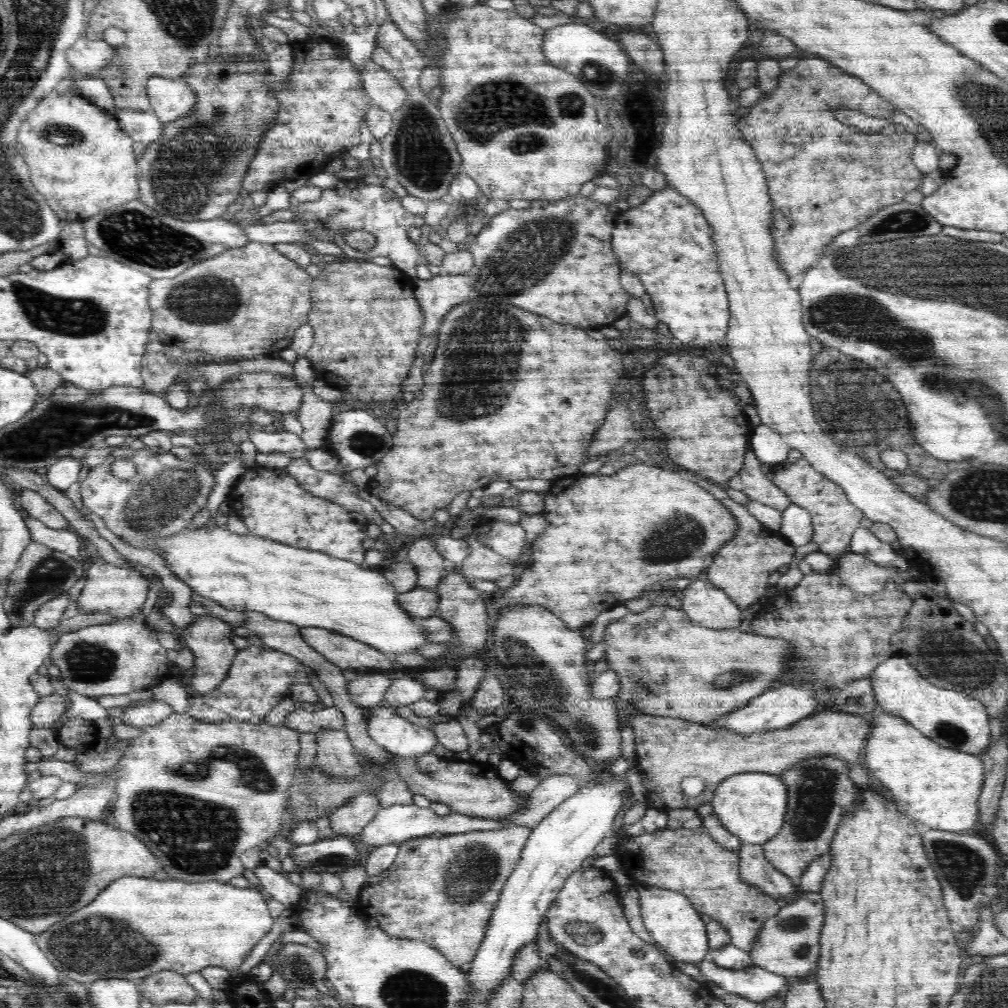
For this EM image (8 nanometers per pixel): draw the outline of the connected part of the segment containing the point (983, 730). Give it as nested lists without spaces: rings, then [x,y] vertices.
[[[902,656],[886,657],[871,670],[871,690],[875,702],[886,712],[896,713],[914,725],[924,736],[945,748],[982,756],[990,747],[990,717],[978,699],[970,695],[930,684]]]

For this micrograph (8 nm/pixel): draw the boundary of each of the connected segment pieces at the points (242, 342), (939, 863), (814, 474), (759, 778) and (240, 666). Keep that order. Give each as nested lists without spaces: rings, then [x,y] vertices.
[[[249,242],[194,264],[172,279],[154,279],[149,286],[151,329],[165,346],[208,354],[217,362],[253,359],[266,355],[278,357],[288,348],[295,330],[308,322],[311,310],[310,288],[314,279],[303,268],[275,249],[273,244]]]
[[[918,824],[918,831],[930,866],[941,885],[942,902],[949,919],[957,928],[976,928],[980,921],[980,903],[988,901],[984,887],[1002,882],[1000,872],[1005,865],[1000,863],[994,846],[979,834],[946,832],[922,824]]]
[[[804,458],[791,465],[779,464],[774,471],[771,480],[774,486],[782,489],[788,495],[790,502],[805,508],[810,513],[813,524],[811,541],[818,545],[818,551],[828,554],[832,560],[836,560],[842,554],[850,553],[850,538],[859,527],[864,513],[849,500],[844,489]]]
[[[760,772],[736,773],[716,786],[709,801],[716,819],[730,834],[748,844],[762,845],[774,838],[785,824],[787,814],[787,787],[778,775]]]
[[[250,645],[247,648],[238,649],[226,677],[215,686],[212,692],[206,695],[191,695],[190,706],[186,712],[197,722],[221,723],[227,720],[239,720],[258,724],[264,722],[264,718],[282,702],[282,699],[290,695],[291,684],[308,684],[312,676],[315,676],[314,669],[289,654],[276,649],[264,649]]]

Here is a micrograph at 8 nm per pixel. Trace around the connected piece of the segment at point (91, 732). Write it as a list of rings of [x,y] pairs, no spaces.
[[[72,716],[64,722],[60,732],[57,732],[57,737],[60,738],[60,744],[80,748],[80,752],[84,752],[84,750],[94,750],[94,746],[98,744],[98,740],[94,738],[100,738],[98,731],[94,728],[93,721]]]

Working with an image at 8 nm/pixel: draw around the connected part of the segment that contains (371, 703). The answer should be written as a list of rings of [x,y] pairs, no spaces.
[[[373,672],[358,674],[355,680],[348,682],[348,695],[361,707],[376,708],[384,705],[384,694],[396,672]]]

